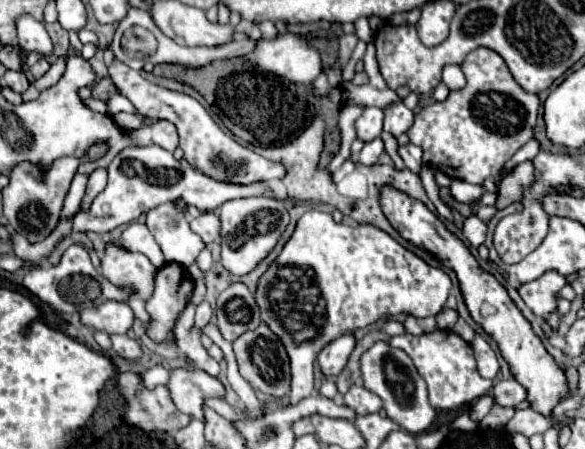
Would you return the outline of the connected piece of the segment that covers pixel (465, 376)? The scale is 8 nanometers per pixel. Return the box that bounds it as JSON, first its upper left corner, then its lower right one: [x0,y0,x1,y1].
[389,331,493,409]

